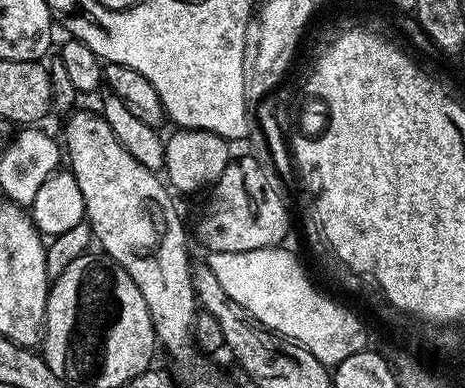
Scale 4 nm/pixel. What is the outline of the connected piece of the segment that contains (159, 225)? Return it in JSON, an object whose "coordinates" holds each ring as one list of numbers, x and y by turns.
{"coordinates":[[75,109,65,119,64,154,68,166,70,162,73,185,82,197,85,221,90,223,97,245,99,242,106,249,103,250,105,257,126,269,136,288,140,288,161,349,163,346,176,361,186,362,196,353,195,322,200,307,194,295,186,230,174,207,175,195,155,171,144,168,144,164,116,140,116,132,108,128,101,113,82,109]]}

